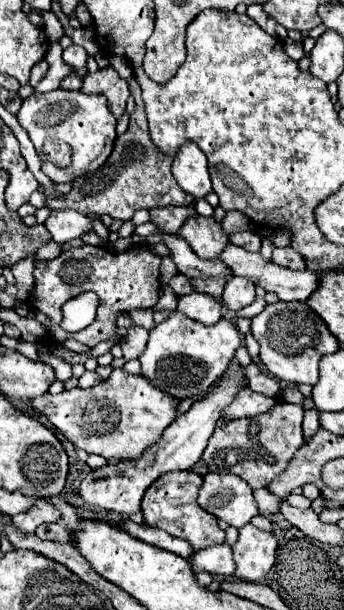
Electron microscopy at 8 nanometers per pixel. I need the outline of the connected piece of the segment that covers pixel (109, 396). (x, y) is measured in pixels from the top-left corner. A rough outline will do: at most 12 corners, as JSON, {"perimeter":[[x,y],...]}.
{"perimeter":[[121,368],[31,400],[65,438],[139,458],[179,400]]}

